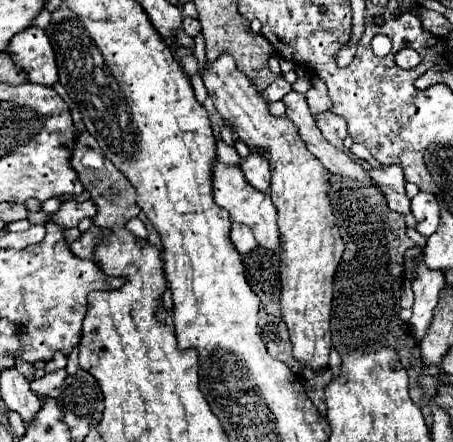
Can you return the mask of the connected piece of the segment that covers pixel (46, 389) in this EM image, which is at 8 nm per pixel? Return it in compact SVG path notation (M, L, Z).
M66 370L48 372L42 378L36 378L34 382L30 382L30 388L34 388L34 394L38 394L40 398L42 396L56 398L60 394L60 386L62 386L62 380L66 378L66 374L68 374Z

